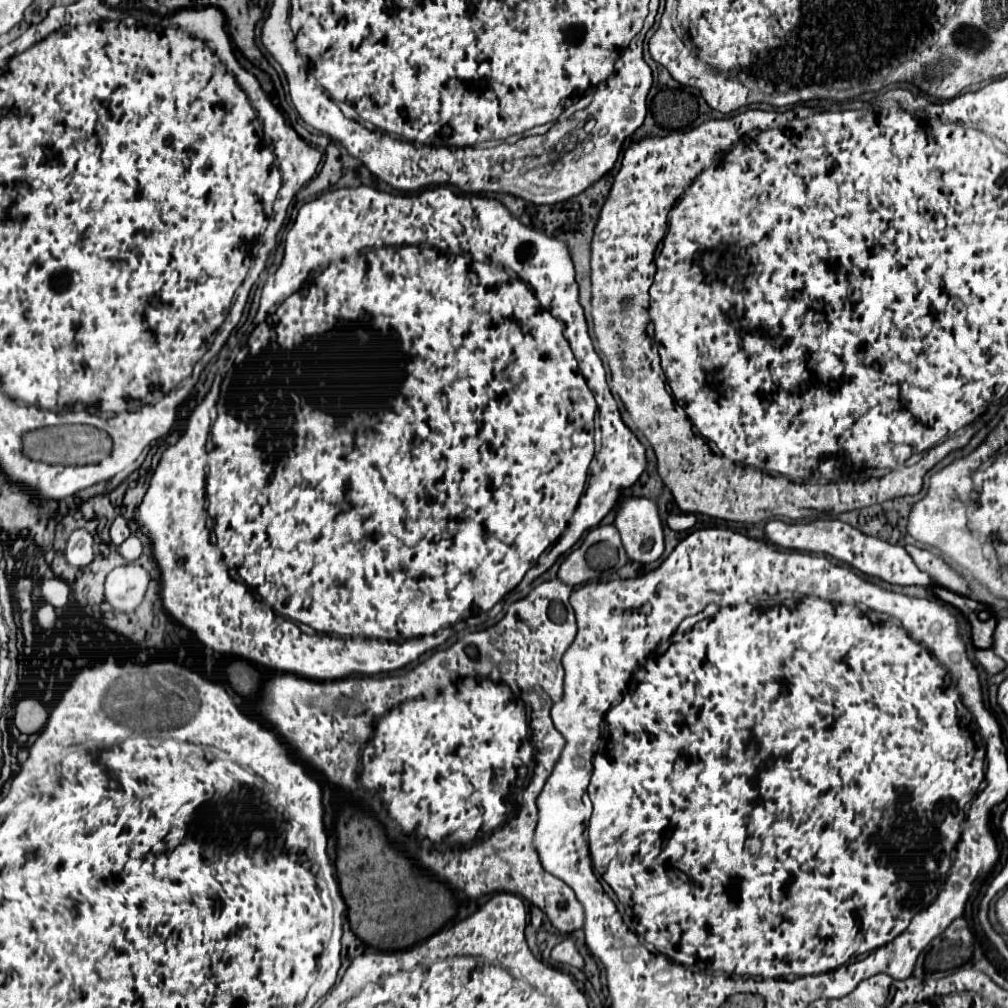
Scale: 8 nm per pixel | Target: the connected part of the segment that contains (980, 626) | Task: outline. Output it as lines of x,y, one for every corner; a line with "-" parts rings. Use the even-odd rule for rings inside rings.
977,616
969,618
971,626
973,626
973,644
981,650
991,648
991,634
995,632
997,626
997,618
991,618
989,622
981,622

